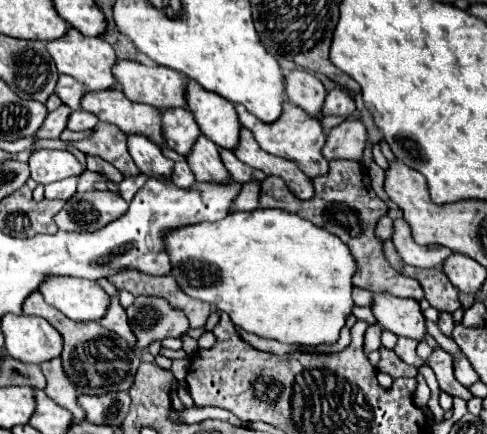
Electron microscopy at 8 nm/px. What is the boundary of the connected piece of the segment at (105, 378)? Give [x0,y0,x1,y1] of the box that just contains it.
[24,292,140,394]

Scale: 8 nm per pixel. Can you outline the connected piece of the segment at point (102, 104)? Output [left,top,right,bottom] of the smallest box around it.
[80,88,164,146]

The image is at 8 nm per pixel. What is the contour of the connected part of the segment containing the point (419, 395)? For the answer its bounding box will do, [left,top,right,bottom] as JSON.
[414,373,430,408]

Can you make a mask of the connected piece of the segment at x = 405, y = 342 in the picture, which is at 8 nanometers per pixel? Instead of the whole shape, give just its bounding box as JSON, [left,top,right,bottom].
[394,338,422,366]

